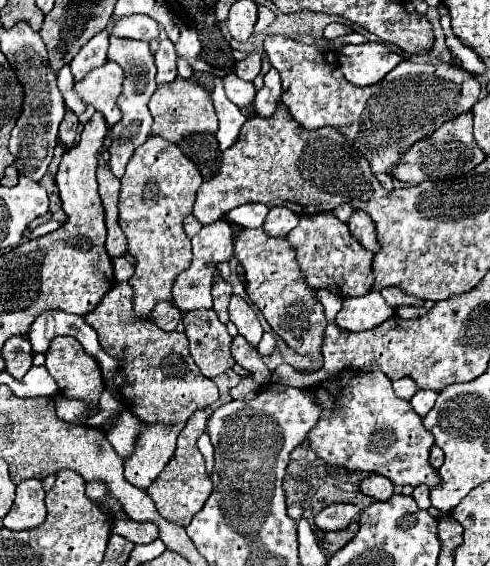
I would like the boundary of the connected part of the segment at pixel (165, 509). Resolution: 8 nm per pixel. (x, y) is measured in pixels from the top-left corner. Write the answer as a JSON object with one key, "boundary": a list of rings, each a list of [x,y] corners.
{"boundary":[[[196,411],[186,427],[180,431],[178,435],[178,447],[174,457],[170,459],[170,463],[164,467],[164,471],[156,477],[156,481],[148,487],[148,495],[152,497],[152,501],[156,503],[156,509],[160,515],[164,515],[168,521],[176,523],[176,525],[188,525],[190,519],[194,517],[196,511],[200,511],[206,503],[206,499],[212,493],[212,481],[206,475],[204,469],[204,459],[202,453],[196,447],[196,439],[200,437],[200,433],[204,433],[206,429],[206,413],[204,411]]]}

